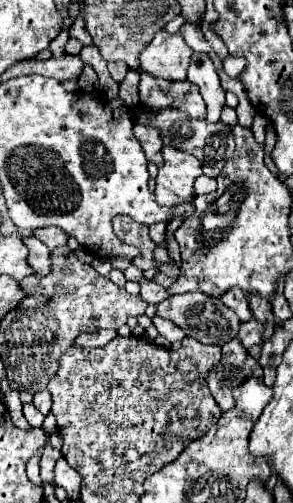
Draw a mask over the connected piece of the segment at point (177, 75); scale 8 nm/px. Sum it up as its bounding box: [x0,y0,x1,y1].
[140,28,192,80]

